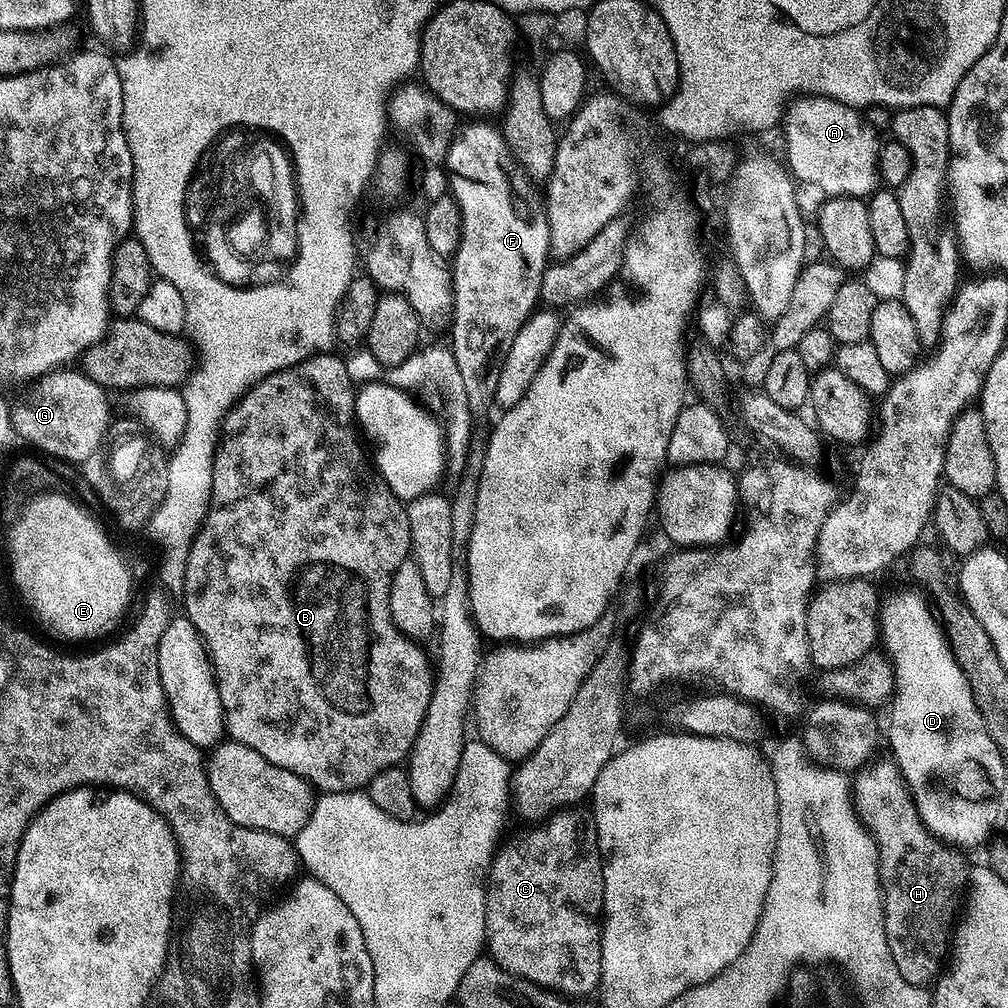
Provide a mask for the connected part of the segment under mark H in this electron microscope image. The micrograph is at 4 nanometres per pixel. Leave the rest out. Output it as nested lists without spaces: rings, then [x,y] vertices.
[[[891,758],[873,759],[851,777],[850,801],[857,818],[874,838],[880,859],[880,901],[884,903],[884,929],[894,966],[906,982],[928,986],[941,975],[950,952],[958,909],[970,883],[970,864],[964,861],[961,849],[945,843],[924,825],[912,792],[900,767]]]

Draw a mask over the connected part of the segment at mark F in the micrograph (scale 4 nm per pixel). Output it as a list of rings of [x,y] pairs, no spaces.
[[[468,122],[468,124],[459,129],[456,141],[452,144],[448,151],[448,159],[446,161],[446,171],[448,174],[448,186],[450,195],[458,202],[460,213],[462,214],[462,238],[460,245],[456,251],[456,255],[451,257],[450,267],[452,269],[452,293],[454,294],[454,314],[452,315],[452,327],[450,329],[450,349],[454,356],[455,362],[458,364],[458,371],[462,374],[463,389],[466,390],[466,402],[469,404],[469,410],[473,417],[480,418],[488,412],[496,403],[496,391],[498,390],[498,374],[502,370],[502,362],[504,354],[495,356],[495,359],[484,360],[484,336],[476,336],[476,260],[480,260],[480,252],[476,252],[476,244],[480,244],[480,232],[484,232],[484,328],[488,328],[488,336],[516,336],[518,330],[522,330],[522,326],[527,322],[528,317],[534,312],[540,299],[539,286],[542,284],[542,276],[545,268],[550,263],[550,253],[548,251],[548,243],[550,242],[550,226],[548,225],[548,213],[545,205],[536,197],[536,192],[532,189],[533,183],[529,177],[520,171],[515,160],[512,159],[512,152],[506,146],[504,137],[499,127],[491,128],[488,122]]]

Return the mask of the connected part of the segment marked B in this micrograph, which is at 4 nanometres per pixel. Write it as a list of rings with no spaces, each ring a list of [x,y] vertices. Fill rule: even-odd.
[[[317,354],[306,356],[301,364],[296,364],[292,368],[287,368],[281,372],[275,372],[266,377],[265,380],[259,380],[251,390],[244,393],[236,401],[234,407],[224,416],[224,423],[220,426],[220,434],[216,446],[216,457],[212,463],[212,497],[208,503],[208,512],[204,515],[204,520],[200,524],[200,529],[196,532],[196,537],[192,540],[190,554],[186,562],[186,582],[182,599],[184,599],[183,615],[188,617],[198,630],[198,634],[204,639],[204,647],[208,649],[208,655],[212,662],[212,670],[216,674],[216,685],[218,694],[222,698],[222,710],[224,711],[224,731],[235,743],[242,746],[250,746],[250,750],[258,750],[266,762],[274,762],[274,766],[282,766],[282,770],[290,770],[290,774],[298,774],[302,779],[308,781],[313,789],[321,793],[330,792],[359,792],[367,789],[370,781],[376,777],[379,772],[387,768],[397,767],[401,762],[407,761],[408,754],[411,752],[414,742],[418,738],[418,730],[426,718],[426,710],[430,706],[430,694],[432,693],[432,682],[434,675],[433,665],[430,663],[430,656],[423,652],[421,645],[417,641],[410,639],[398,626],[392,621],[390,614],[390,582],[394,578],[394,570],[402,566],[402,562],[409,559],[412,551],[410,542],[410,518],[405,501],[397,498],[386,486],[386,482],[376,471],[373,461],[364,453],[365,445],[362,443],[361,433],[356,425],[356,393],[357,389],[352,383],[348,373],[348,365],[343,359],[332,356],[333,354]]]

